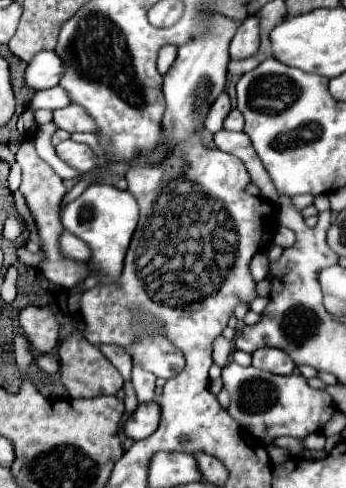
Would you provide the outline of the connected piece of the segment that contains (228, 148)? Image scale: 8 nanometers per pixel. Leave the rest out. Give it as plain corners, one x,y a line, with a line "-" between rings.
220,130
214,134
214,142
218,146
218,150
234,154
236,158
242,160
242,164
246,166
250,180
260,188
260,196
270,202
276,204
278,202
278,192
276,186
272,182
272,178
268,176
266,168
262,166
258,154
252,148
250,138
244,132
228,132
228,130

